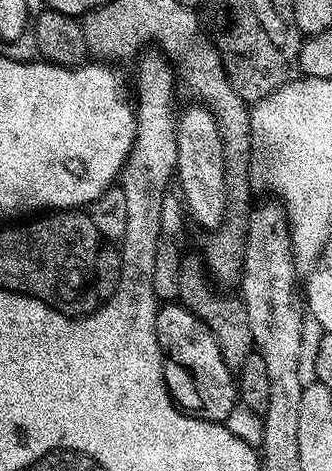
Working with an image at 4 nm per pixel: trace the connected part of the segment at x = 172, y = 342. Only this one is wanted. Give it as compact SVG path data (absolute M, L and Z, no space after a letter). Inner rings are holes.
M169 301L158 306L155 329L159 337L161 355L165 359L165 383L169 386L169 394L172 395L173 402L181 410L196 415L200 420L206 419L212 423L228 420L227 417L232 413L233 406L236 408L239 403L237 380L227 361L223 361L223 353L219 353L219 341L215 341L215 333L211 333L205 322L195 317L195 313L187 310L180 301Z

